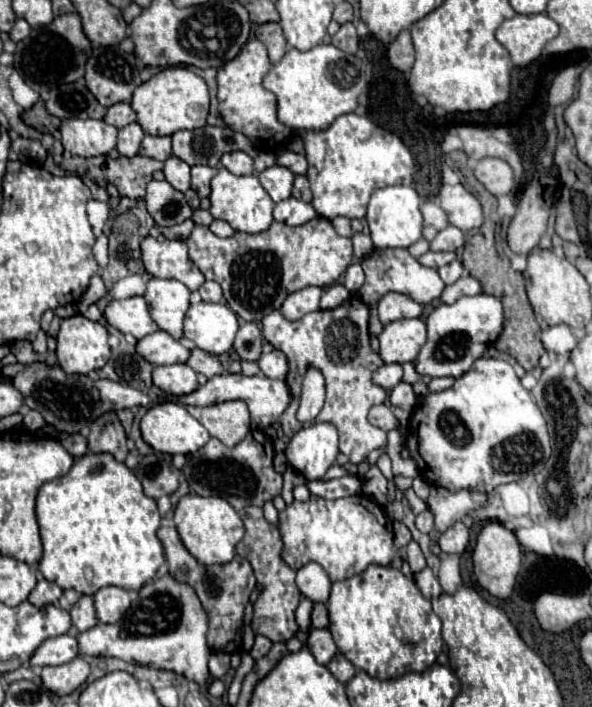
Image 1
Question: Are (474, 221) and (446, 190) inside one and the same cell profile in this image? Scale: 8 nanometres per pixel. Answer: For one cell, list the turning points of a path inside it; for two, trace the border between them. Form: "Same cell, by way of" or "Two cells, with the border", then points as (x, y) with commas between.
Same cell, by way of (460, 201)

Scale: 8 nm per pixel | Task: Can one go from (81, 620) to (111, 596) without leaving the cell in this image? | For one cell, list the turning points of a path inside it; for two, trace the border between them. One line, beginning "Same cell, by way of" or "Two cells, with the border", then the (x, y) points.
Two cells, with the border (93, 596), (95, 609), (97, 612), (97, 619), (100, 621), (100, 623)

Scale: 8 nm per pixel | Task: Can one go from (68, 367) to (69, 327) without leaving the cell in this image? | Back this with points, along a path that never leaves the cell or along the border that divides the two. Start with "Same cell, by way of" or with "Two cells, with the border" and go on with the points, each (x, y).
Same cell, by way of (77, 364)

